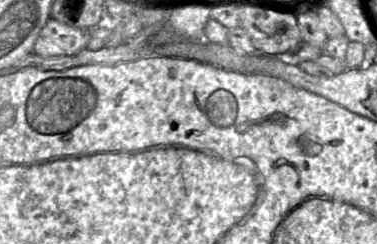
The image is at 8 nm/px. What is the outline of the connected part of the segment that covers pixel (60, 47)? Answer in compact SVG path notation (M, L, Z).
M50 17L34 45L34 53L44 57L74 55L87 47L88 29L63 24Z

